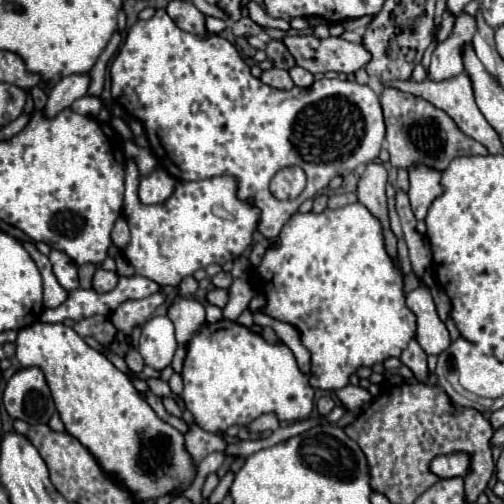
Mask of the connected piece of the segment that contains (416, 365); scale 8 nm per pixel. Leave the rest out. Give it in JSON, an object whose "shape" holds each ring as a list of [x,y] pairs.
{"shape":[[[415,339],[403,351],[401,361],[403,361],[403,365],[407,365],[415,373],[417,379],[421,379],[425,383],[435,383],[435,375],[429,375],[429,371],[427,371],[427,355],[425,355],[425,351],[419,347],[419,343]]]}

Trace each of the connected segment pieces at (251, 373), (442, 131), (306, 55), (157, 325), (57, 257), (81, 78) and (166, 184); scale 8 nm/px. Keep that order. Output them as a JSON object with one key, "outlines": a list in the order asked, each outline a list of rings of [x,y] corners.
{"outlines":[[[[221,319],[217,323],[205,323],[195,335],[193,339],[189,341],[187,345],[187,357],[185,357],[185,363],[183,363],[183,371],[181,371],[181,377],[183,377],[183,383],[185,383],[185,389],[183,389],[183,403],[185,407],[193,413],[193,419],[195,419],[195,425],[199,425],[201,429],[209,431],[209,433],[217,433],[217,431],[227,431],[227,427],[231,425],[249,425],[253,419],[257,419],[259,415],[263,413],[275,413],[281,421],[303,421],[309,417],[311,409],[313,409],[313,387],[309,385],[309,377],[303,375],[299,369],[297,369],[297,361],[293,357],[293,353],[289,351],[287,345],[269,345],[265,343],[257,333],[253,333],[251,329],[239,325],[239,323],[231,323],[227,319]]],[[[385,87],[381,93],[381,107],[387,125],[387,135],[385,135],[387,151],[391,155],[391,165],[397,169],[399,167],[409,169],[413,163],[423,163],[437,171],[445,171],[445,167],[457,155],[487,155],[487,149],[481,143],[467,137],[465,133],[461,133],[445,111],[433,107],[421,97],[401,93],[395,87]]],[[[287,35],[283,43],[289,47],[295,63],[311,73],[355,73],[371,59],[363,45],[349,43],[341,37],[319,39],[315,35]]],[[[153,317],[143,325],[139,339],[139,353],[145,365],[153,369],[165,369],[175,353],[175,327],[169,317]]],[[[51,251],[49,259],[53,263],[53,273],[59,279],[61,287],[65,287],[67,291],[77,289],[79,287],[79,277],[77,277],[77,267],[73,265],[73,261],[63,251]]],[[[87,73],[63,77],[63,79],[51,89],[43,113],[45,113],[47,117],[55,117],[59,111],[67,109],[75,99],[87,95],[89,83],[91,83],[91,77],[89,77]]],[[[157,167],[149,177],[141,177],[139,185],[139,199],[145,205],[165,203],[175,191],[175,179],[161,167]]]]}

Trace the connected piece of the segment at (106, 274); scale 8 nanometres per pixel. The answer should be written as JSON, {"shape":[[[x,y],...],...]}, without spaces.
{"shape":[[[99,267],[93,277],[93,289],[97,293],[107,293],[107,291],[113,291],[117,281],[119,281],[119,275],[115,271],[105,271]]]}

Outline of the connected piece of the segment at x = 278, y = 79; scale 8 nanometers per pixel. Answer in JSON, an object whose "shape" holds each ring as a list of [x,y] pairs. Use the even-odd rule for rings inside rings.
{"shape":[[[269,69],[269,71],[263,71],[261,75],[261,81],[265,85],[271,85],[275,89],[291,89],[293,87],[293,81],[289,77],[289,73],[285,69]]]}

